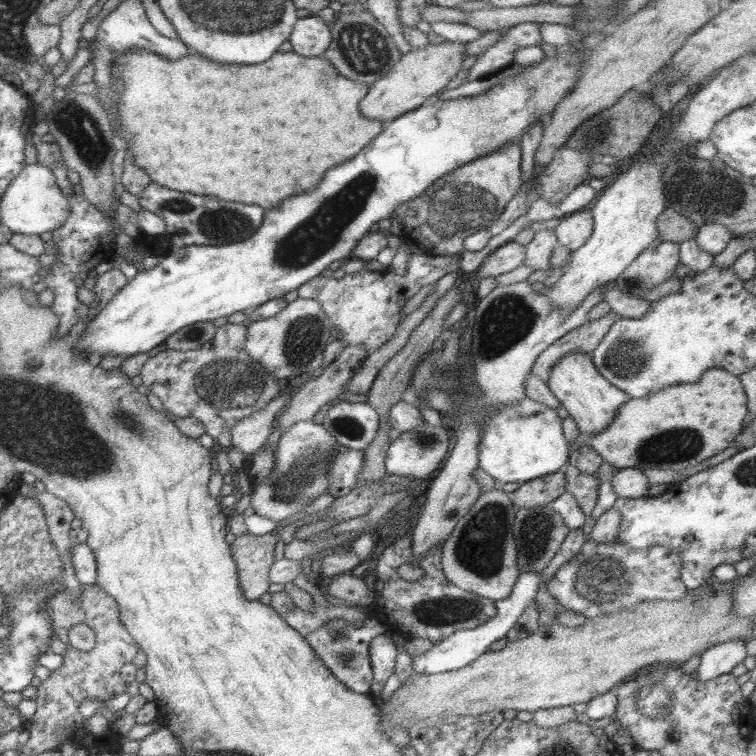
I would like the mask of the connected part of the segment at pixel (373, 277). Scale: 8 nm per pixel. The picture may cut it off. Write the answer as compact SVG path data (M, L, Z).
M388 238L388 247L394 252L400 245L408 247L409 256L405 273L397 275L393 271L362 270L355 274L345 273L341 279L314 276L297 288L299 298L317 301L328 319L338 331L338 340L344 346L362 346L367 355L389 342L404 319L400 310L408 297L417 293L421 286L436 282L449 271L459 271L460 254L447 256L427 254L412 249L403 238Z

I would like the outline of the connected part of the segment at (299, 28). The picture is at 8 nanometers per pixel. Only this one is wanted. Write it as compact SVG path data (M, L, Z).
M310 14L296 21L288 41L292 51L299 56L322 56L329 46L330 26L317 15Z

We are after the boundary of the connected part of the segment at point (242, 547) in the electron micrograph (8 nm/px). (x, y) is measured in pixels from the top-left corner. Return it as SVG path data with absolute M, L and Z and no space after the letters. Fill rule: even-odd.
M271 533L255 536L241 534L231 543L231 556L236 564L237 578L243 597L250 601L268 592L269 570L273 564L273 547L279 541Z

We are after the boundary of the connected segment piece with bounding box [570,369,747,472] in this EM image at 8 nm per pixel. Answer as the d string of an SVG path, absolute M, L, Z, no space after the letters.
M707 369L699 382L671 386L641 398L630 397L601 432L591 436L579 433L570 449L577 451L581 447L591 447L602 462L611 465L615 471L659 468L678 472L694 467L697 462L725 450L741 430L747 412L743 390L739 377L726 370Z

